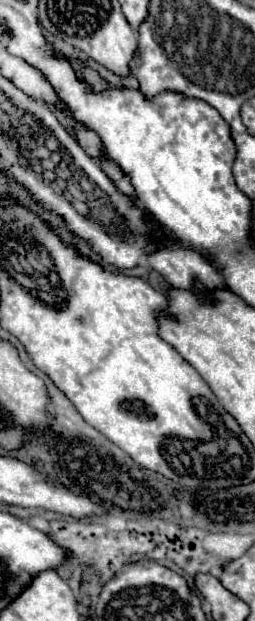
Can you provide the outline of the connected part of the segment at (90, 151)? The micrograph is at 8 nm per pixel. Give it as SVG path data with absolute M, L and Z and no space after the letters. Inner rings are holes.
M75 121L75 131L77 131L77 137L79 137L79 145L87 151L87 155L97 157L101 153L99 137L93 131L89 131L87 127L83 127L81 123L77 123L77 121Z

